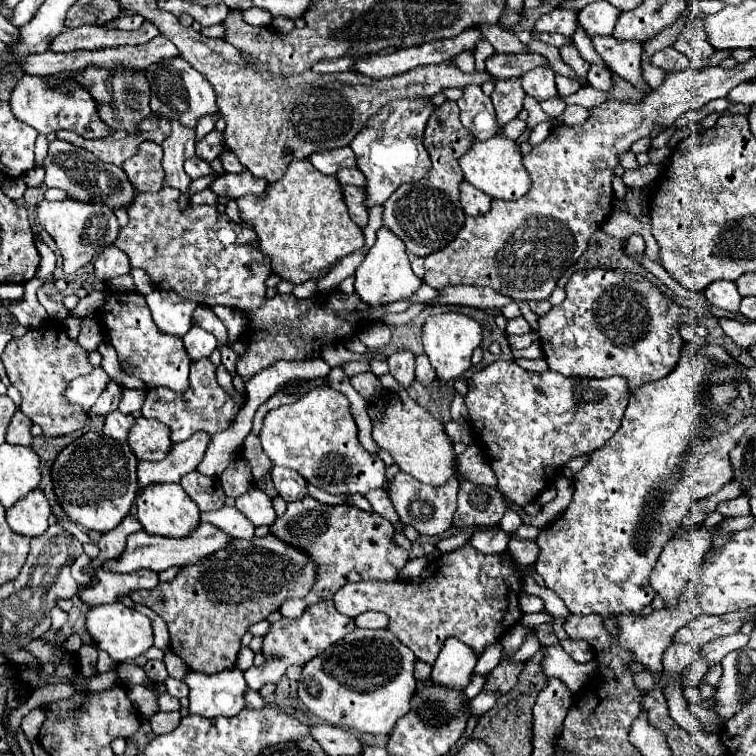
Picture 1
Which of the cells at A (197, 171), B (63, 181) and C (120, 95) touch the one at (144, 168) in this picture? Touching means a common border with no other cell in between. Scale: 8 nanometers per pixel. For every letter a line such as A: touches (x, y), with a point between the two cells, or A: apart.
A: apart
B: touches (128, 180)
C: touches (138, 149)

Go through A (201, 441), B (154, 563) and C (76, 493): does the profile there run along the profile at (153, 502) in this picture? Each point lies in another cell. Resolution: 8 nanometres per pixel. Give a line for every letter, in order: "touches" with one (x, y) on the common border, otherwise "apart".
A: touches (159, 483)
B: touches (170, 537)
C: touches (135, 500)

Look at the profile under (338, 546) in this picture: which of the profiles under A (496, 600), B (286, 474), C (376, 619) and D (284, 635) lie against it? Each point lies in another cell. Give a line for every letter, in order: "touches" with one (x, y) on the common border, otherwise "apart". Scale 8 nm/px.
A: touches (362, 581)
B: touches (298, 499)
C: apart
D: touches (319, 601)

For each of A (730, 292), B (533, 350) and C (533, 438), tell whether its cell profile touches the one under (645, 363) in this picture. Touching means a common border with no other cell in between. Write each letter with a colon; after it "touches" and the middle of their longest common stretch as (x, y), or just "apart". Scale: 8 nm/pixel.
A: apart
B: touches (541, 347)
C: touches (593, 377)

